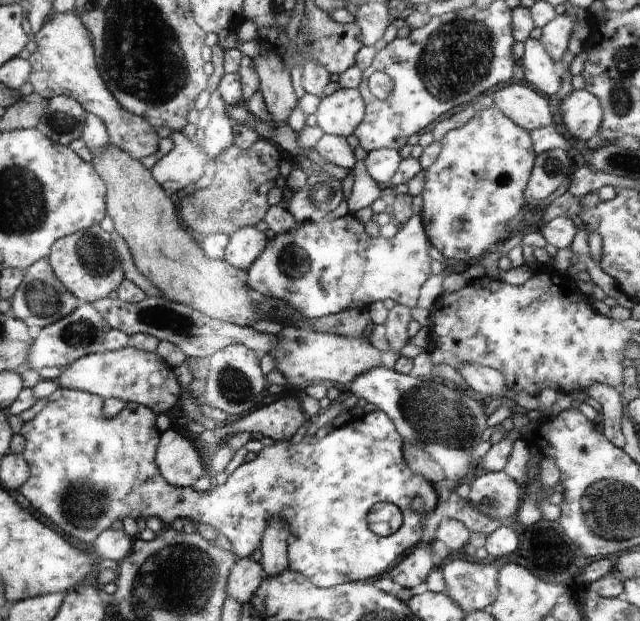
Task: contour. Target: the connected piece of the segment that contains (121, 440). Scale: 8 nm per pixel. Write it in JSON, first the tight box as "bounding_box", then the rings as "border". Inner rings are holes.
{"bounding_box":[21,388,437,588],"border":[[[60,388],[48,399],[45,407],[40,413],[32,420],[25,423],[21,433],[27,439],[27,447],[24,451],[24,456],[27,458],[31,467],[31,479],[25,482],[25,485],[21,487],[22,492],[26,498],[31,499],[31,503],[35,505],[34,509],[41,509],[43,514],[47,517],[51,517],[53,523],[57,523],[59,527],[65,527],[65,531],[69,531],[69,535],[73,537],[79,537],[81,541],[87,541],[95,545],[97,539],[101,537],[103,531],[111,529],[117,521],[121,519],[127,519],[127,517],[133,517],[133,519],[139,519],[139,517],[161,517],[165,523],[173,523],[177,517],[184,521],[191,521],[193,523],[206,523],[216,527],[229,541],[231,545],[235,547],[235,555],[238,558],[249,558],[249,556],[259,548],[265,531],[268,529],[269,523],[274,518],[279,517],[279,521],[283,523],[287,529],[289,529],[289,537],[287,537],[288,545],[288,568],[301,575],[305,575],[305,579],[309,579],[309,583],[319,588],[330,588],[333,586],[340,586],[341,584],[347,583],[347,581],[365,581],[368,579],[373,581],[373,577],[379,577],[381,573],[385,573],[395,561],[397,561],[397,555],[403,555],[405,551],[413,549],[421,535],[423,535],[423,515],[427,515],[429,511],[435,510],[437,505],[437,495],[435,495],[435,489],[431,485],[431,481],[417,475],[411,467],[409,467],[407,460],[404,458],[403,450],[403,437],[396,430],[395,424],[392,419],[389,419],[388,415],[385,415],[384,411],[376,410],[368,414],[361,415],[360,417],[354,417],[351,421],[348,421],[343,427],[333,428],[323,439],[315,439],[314,437],[303,438],[300,443],[290,443],[290,441],[275,441],[271,446],[265,446],[259,453],[257,453],[255,459],[249,462],[243,463],[237,467],[233,473],[224,476],[224,480],[221,485],[213,486],[213,493],[209,495],[201,495],[199,491],[195,491],[193,488],[179,487],[169,483],[169,480],[163,475],[161,468],[158,464],[158,451],[163,438],[163,433],[158,425],[158,413],[145,404],[137,402],[128,402],[127,407],[117,415],[117,417],[109,417],[105,415],[105,404],[106,399],[102,398],[101,395],[97,395],[91,392],[83,390],[74,390],[69,388]],[[413,499],[421,499],[423,501],[423,511],[413,511],[411,509],[411,503]],[[375,503],[392,503],[401,510],[402,523],[401,527],[387,536],[375,535],[366,524],[366,515],[369,513],[369,509],[375,505]]]}

